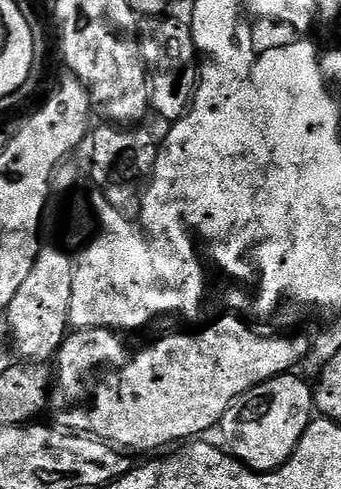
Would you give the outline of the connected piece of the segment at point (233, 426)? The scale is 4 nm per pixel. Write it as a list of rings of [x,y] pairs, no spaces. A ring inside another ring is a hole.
[[[299,373],[279,374],[266,380],[250,392],[238,396],[226,408],[218,430],[224,433],[223,445],[232,457],[249,470],[271,472],[283,466],[296,451],[300,438],[314,417],[314,390],[299,378]]]

